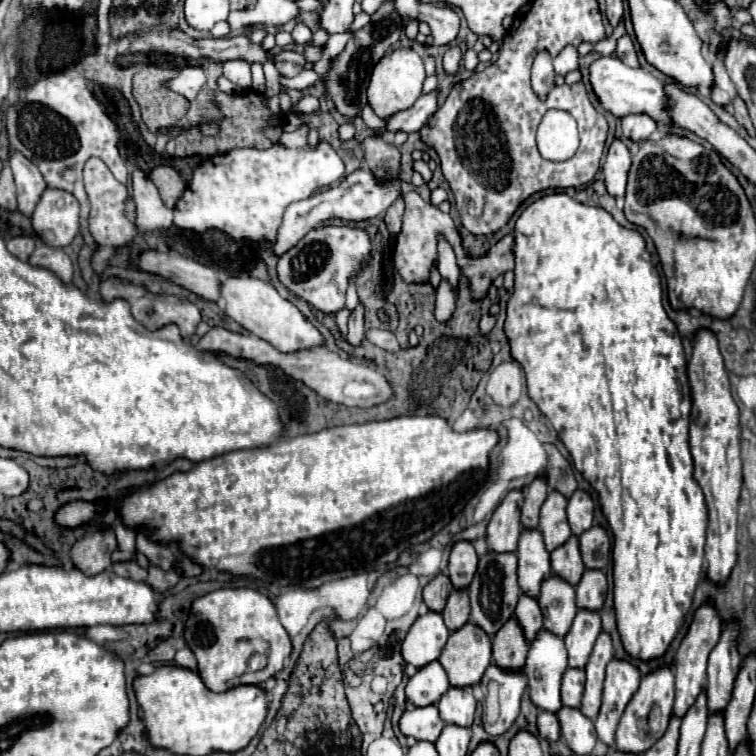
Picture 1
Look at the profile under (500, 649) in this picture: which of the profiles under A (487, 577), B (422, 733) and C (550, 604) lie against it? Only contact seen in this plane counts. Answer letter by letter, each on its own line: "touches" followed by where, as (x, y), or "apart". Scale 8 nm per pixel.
A: touches (502, 626)
B: apart
C: apart

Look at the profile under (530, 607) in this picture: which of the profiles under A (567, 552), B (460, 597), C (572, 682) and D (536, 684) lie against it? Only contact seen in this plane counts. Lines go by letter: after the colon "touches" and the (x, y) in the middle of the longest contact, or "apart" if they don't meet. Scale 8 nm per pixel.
A: apart
B: apart
C: apart
D: touches (536, 636)

